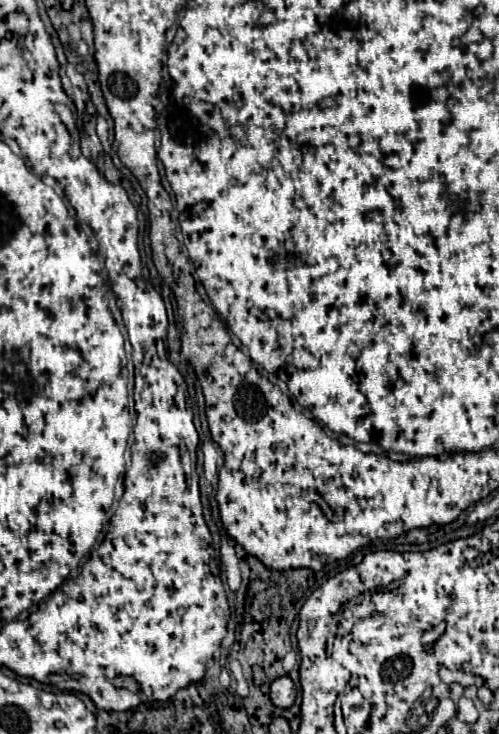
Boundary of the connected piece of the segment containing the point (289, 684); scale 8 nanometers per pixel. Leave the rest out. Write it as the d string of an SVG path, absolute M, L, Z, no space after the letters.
M279 676L271 684L271 702L277 708L289 708L297 698L297 688L289 676Z

